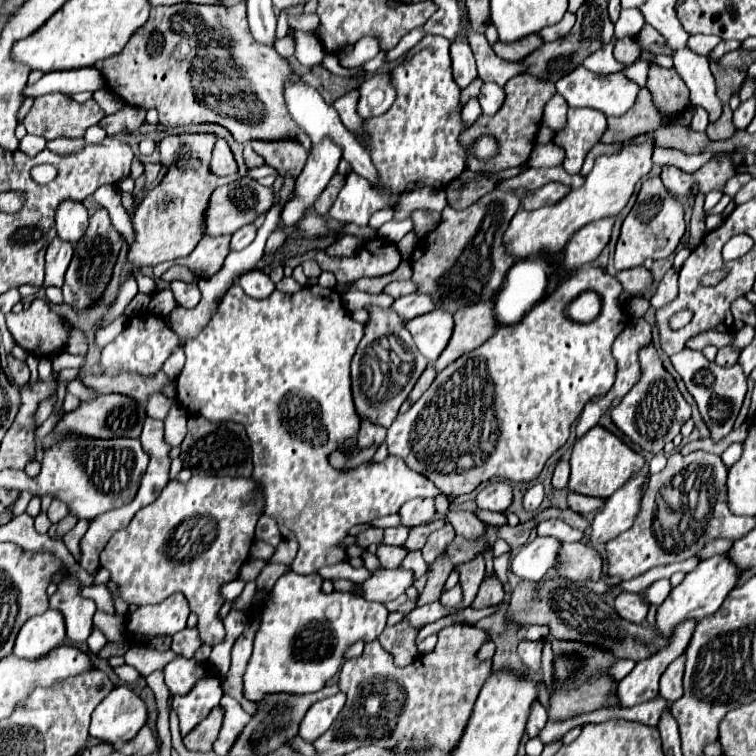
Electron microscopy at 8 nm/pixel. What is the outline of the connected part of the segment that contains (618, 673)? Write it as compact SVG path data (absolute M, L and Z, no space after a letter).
M619 659L619 663L617 665L613 665L613 669L611 669L611 677L615 677L617 681L621 681L629 671L633 671L633 667L635 667L635 661L633 659Z

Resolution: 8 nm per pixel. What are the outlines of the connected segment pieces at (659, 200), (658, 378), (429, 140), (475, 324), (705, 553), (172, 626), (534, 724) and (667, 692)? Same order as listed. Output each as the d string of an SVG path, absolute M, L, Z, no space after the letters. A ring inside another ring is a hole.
M659 177L645 179L633 209L629 211L629 215L621 225L621 235L615 247L615 269L617 271L631 269L631 267L643 265L647 259L669 257L675 251L683 233L685 233L683 207L677 203L675 197L669 197L669 191L665 189ZM645 205L647 205L647 211L645 211Z
M655 343L643 347L643 377L633 385L633 389L621 399L621 403L611 411L615 425L641 449L649 453L659 453L665 443L679 435L681 425L691 417L691 405L683 399L673 375L663 367Z
M425 35L419 51L397 65L389 73L389 79L397 91L395 103L381 117L365 119L363 129L357 135L377 169L377 183L373 185L369 179L351 171L329 211L329 219L337 223L355 223L363 227L375 211L389 207L391 199L399 193L421 185L445 189L461 171L465 171L469 155L485 163L499 153L499 143L493 135L481 135L471 145L461 145L459 141L467 127L461 119L461 89L457 89L449 69L449 41L445 41L445 37Z
M481 301L469 305L465 309L459 309L453 317L455 327L449 345L443 349L441 357L433 363L437 373L445 369L445 365L453 363L457 357L483 345L497 329L497 321L493 315L493 301Z
M711 541L711 543L707 543L697 555L701 557L701 559L707 559L707 557L713 557L713 555L725 555L729 549L731 549L731 545L733 545L733 541Z
M173 593L157 605L143 605L127 617L129 633L145 635L175 635L185 629L189 617L189 605L183 593Z
M533 701L533 709L529 711L529 721L527 721L527 733L529 737L537 737L537 733L541 731L541 727L547 723L547 713L545 707L541 705L541 701Z
M685 653L681 657L677 657L669 667L667 671L663 673L663 679L661 679L661 689L659 689L659 695L667 701L675 701L683 695L683 687L681 687L681 677L683 677L683 665L685 665Z

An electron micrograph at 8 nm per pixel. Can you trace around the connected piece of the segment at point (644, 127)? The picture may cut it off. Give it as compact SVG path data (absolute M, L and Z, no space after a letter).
M643 87L639 91L639 97L637 97L637 103L633 105L633 109L629 109L621 117L609 117L607 121L609 121L609 127L601 139L603 143L627 141L639 133L655 131L665 125L665 117L661 117L657 113L657 107L653 105L653 99L651 99L651 93L647 87Z

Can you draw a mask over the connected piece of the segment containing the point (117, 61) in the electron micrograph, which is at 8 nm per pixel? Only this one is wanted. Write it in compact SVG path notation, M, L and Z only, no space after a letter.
M193 3L153 7L149 21L129 39L129 45L125 45L117 57L97 61L95 67L105 73L109 89L121 95L125 103L143 105L145 109L155 107L159 111L159 123L165 127L213 121L227 127L237 141L299 139L305 149L311 145L311 139L291 121L283 101L283 79L293 71L287 59L275 49L269 49L251 37L245 3L235 7Z

